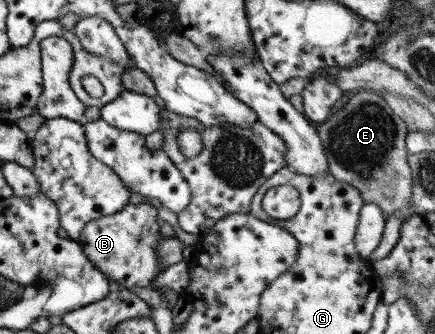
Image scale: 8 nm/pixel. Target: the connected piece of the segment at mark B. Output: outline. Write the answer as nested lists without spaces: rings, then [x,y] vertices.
[[[127,202],[119,213],[90,221],[83,226],[75,242],[81,245],[84,256],[103,273],[107,282],[116,281],[129,290],[133,286],[151,288],[162,295],[165,288],[157,288],[151,284],[152,279],[160,273],[157,264],[157,239],[161,237],[161,233],[157,218],[156,209],[151,205]]]

